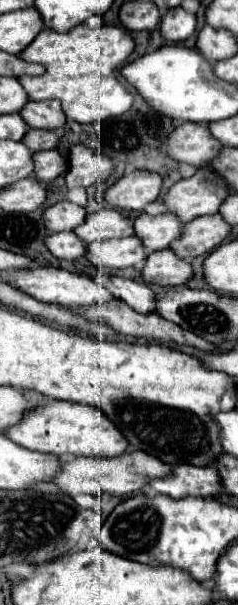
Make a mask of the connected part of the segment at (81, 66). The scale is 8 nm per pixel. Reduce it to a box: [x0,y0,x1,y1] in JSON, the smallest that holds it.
[19,23,135,123]

